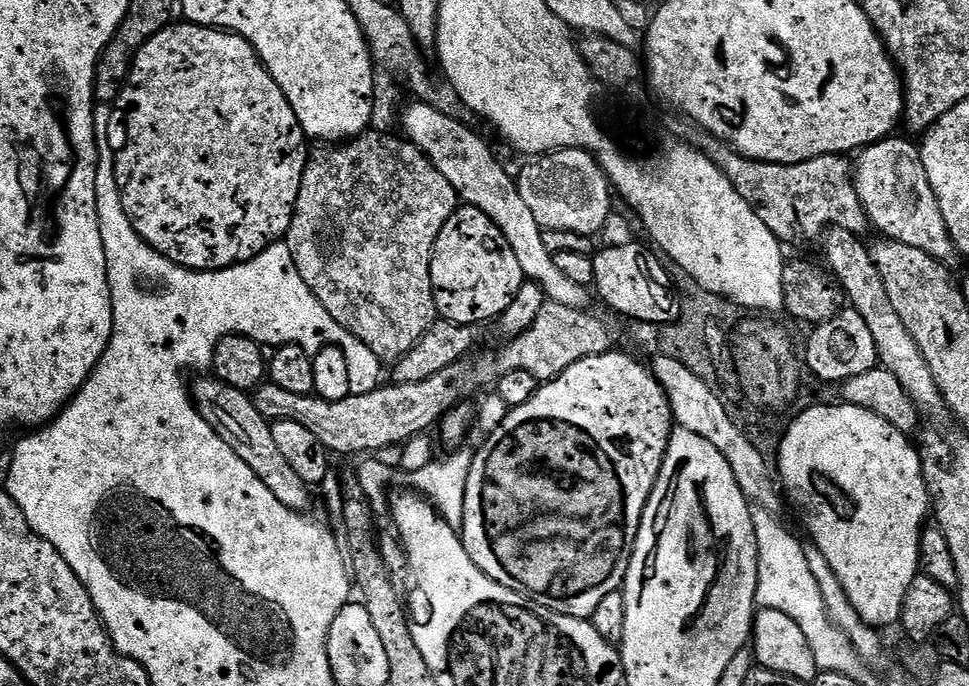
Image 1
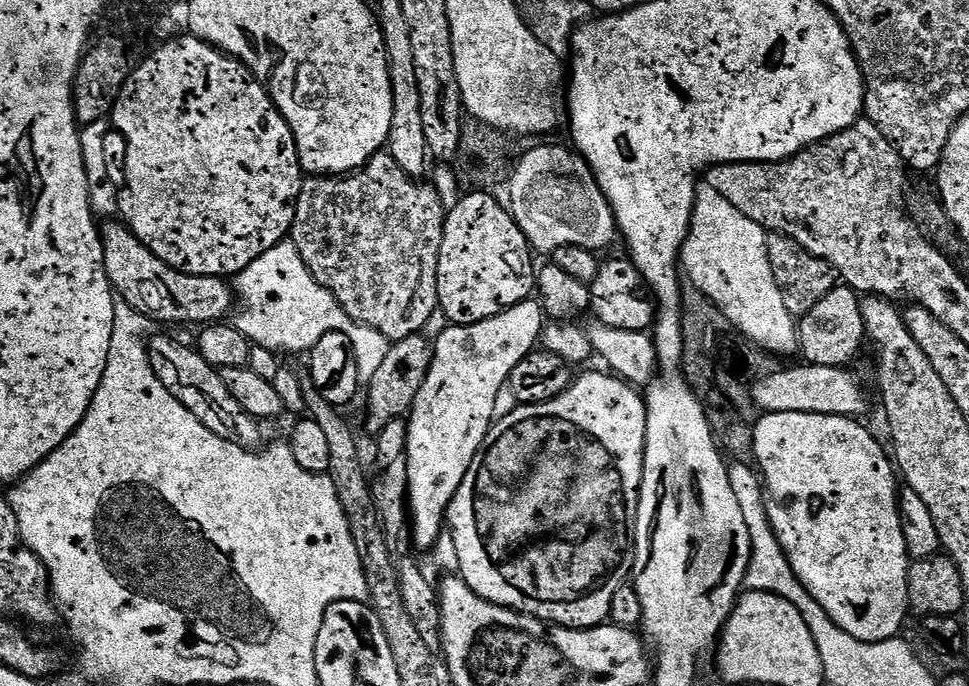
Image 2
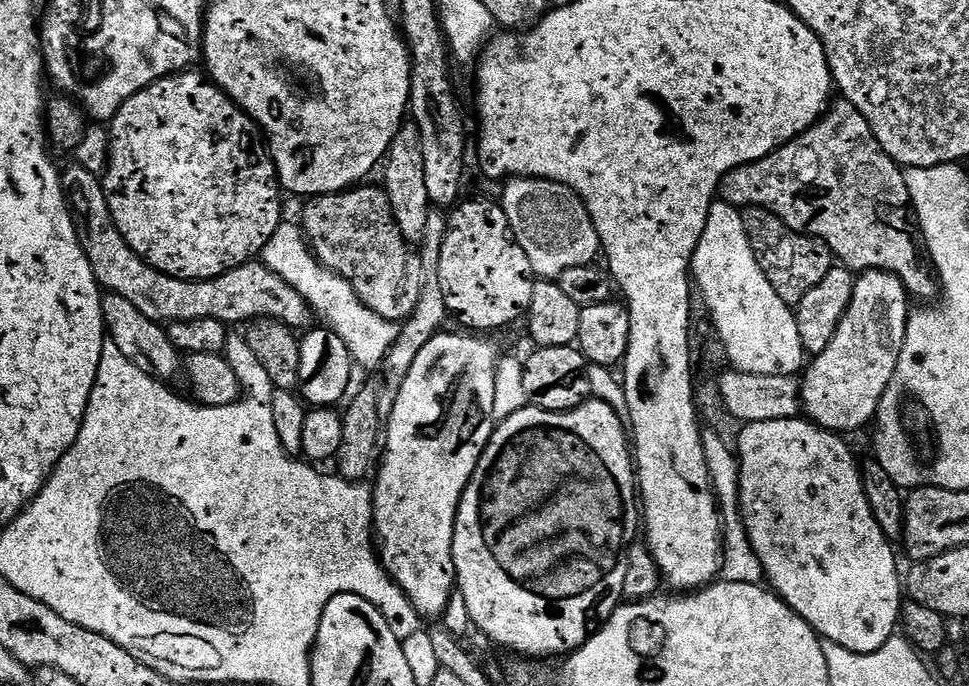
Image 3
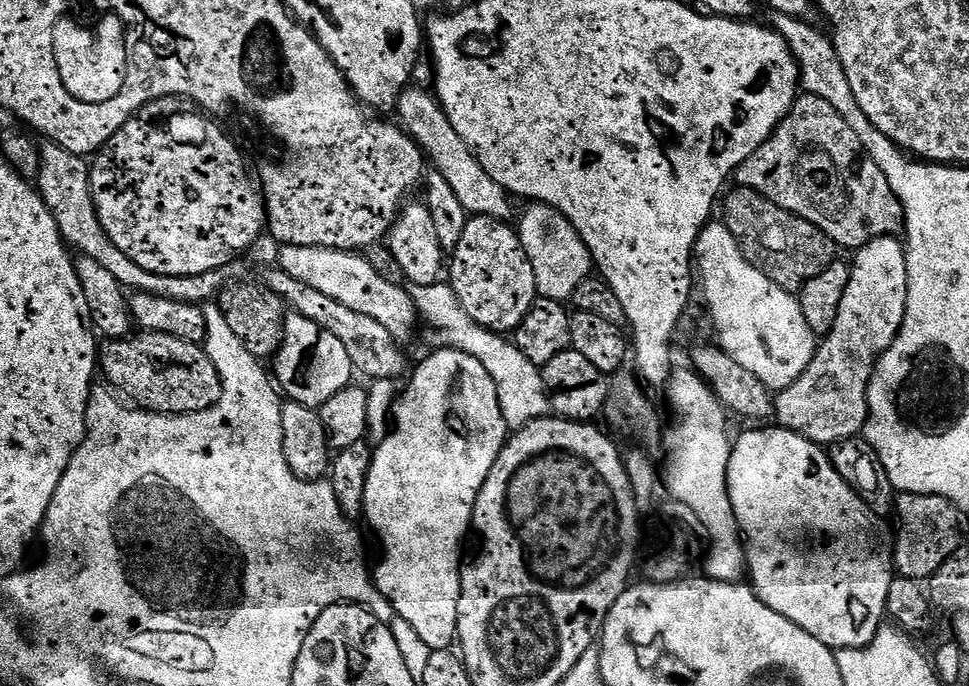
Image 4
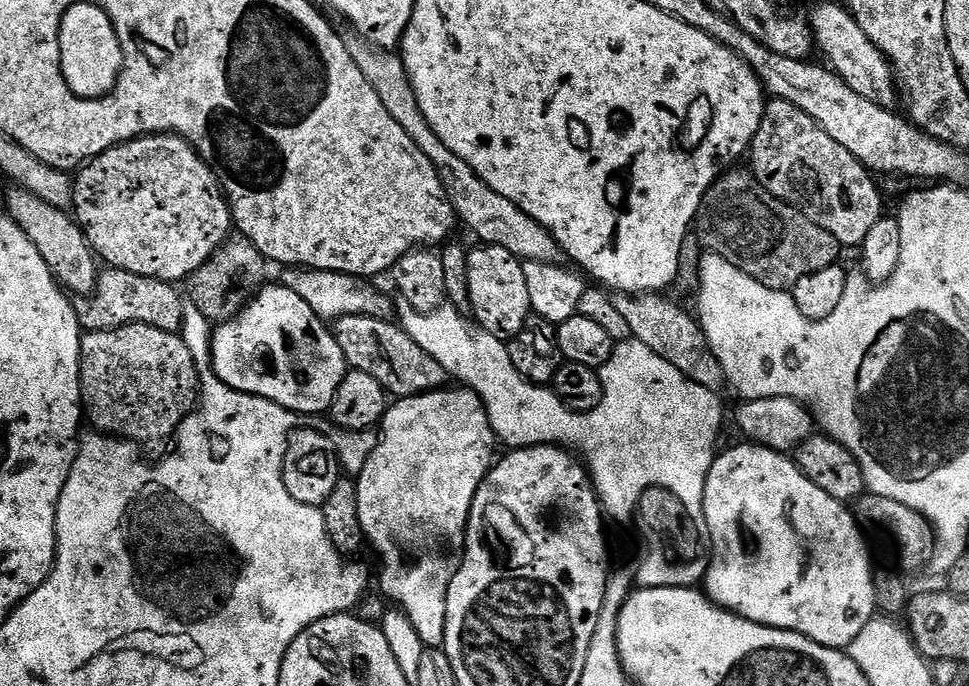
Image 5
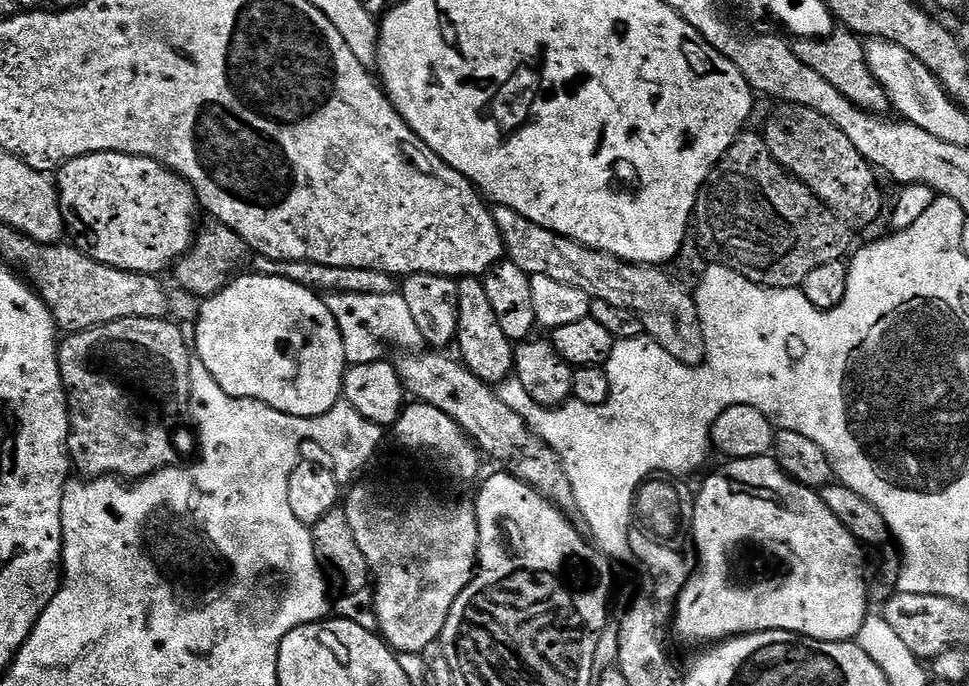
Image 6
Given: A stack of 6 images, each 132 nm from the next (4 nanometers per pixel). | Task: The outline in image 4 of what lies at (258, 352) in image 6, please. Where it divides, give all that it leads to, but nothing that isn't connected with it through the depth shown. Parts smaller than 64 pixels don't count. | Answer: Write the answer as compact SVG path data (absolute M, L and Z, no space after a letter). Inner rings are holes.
M295 314L284 317L284 337L280 349L274 357L276 363L275 383L279 391L293 404L305 404L307 408L319 409L321 404L334 398L338 390L349 387L353 383L354 369L350 362L350 354L334 334L323 332L310 318L302 318Z

